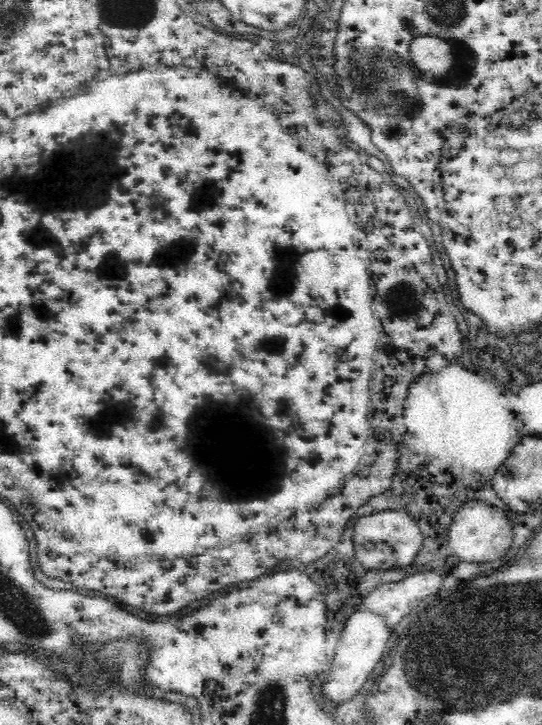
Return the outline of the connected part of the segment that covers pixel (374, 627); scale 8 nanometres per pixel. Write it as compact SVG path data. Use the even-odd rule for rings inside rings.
M360 608L354 616L348 618L346 630L342 632L334 649L335 657L330 661L334 660L332 672L324 684L324 690L332 700L342 702L342 700L348 700L358 694L358 690L372 676L372 670L376 668L382 654L386 652L386 642L390 640L388 638L390 632L392 629L388 628L388 624L386 624L386 615L368 610L368 608Z

